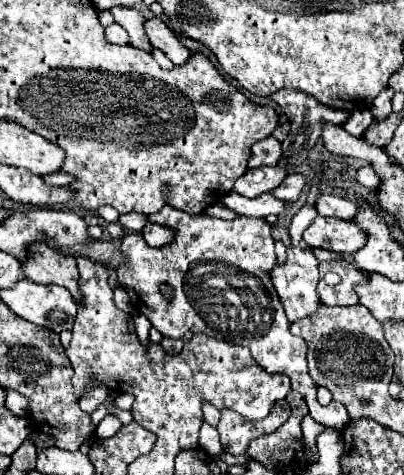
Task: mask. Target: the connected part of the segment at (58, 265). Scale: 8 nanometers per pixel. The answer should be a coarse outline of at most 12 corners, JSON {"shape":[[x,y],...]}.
{"shape":[[44,245],[22,271],[34,283],[66,287],[82,305],[78,269]]}

